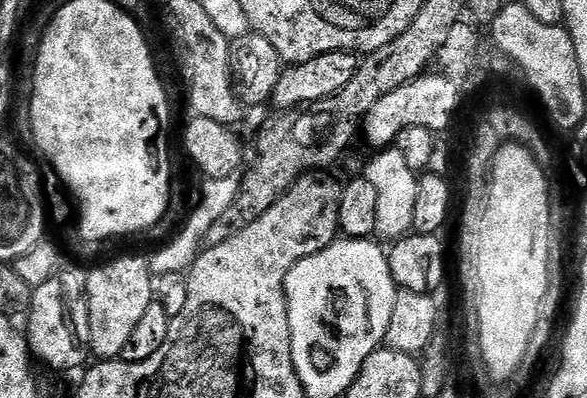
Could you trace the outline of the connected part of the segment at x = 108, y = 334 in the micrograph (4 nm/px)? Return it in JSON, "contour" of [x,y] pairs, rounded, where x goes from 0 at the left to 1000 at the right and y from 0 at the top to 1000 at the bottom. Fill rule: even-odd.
{"contour":[[[198,648],[165,678],[150,678],[150,791],[153,824],[150,827],[148,867],[170,905],[194,905],[215,869],[228,822],[242,804],[249,774],[262,756],[262,691],[254,678],[254,651]]]}

